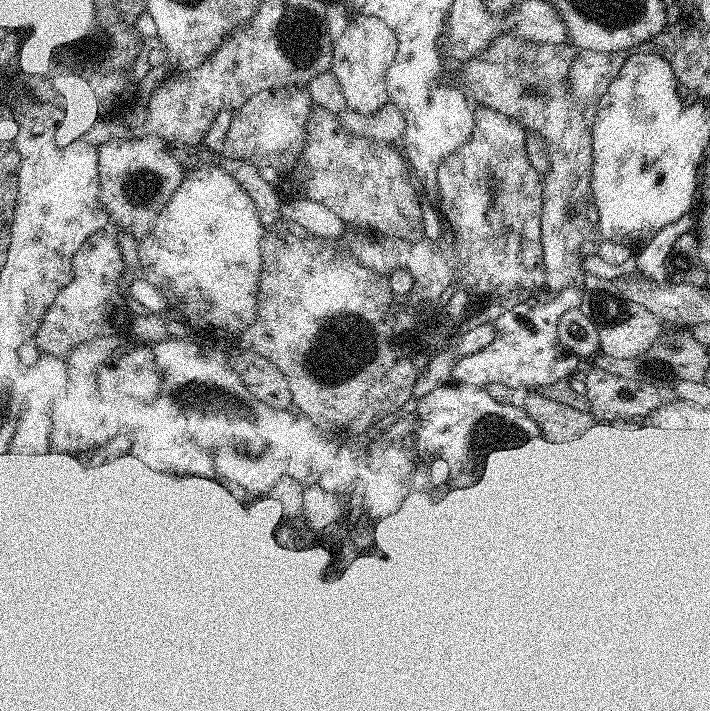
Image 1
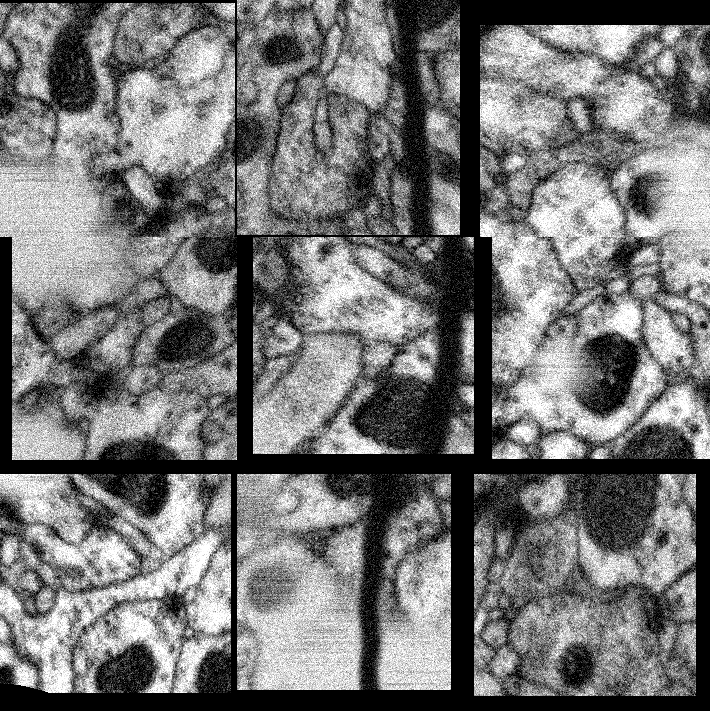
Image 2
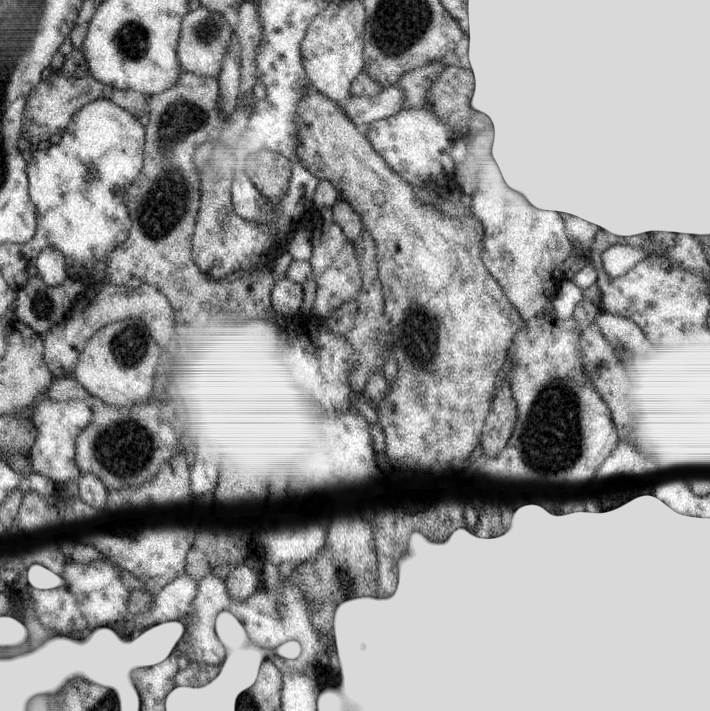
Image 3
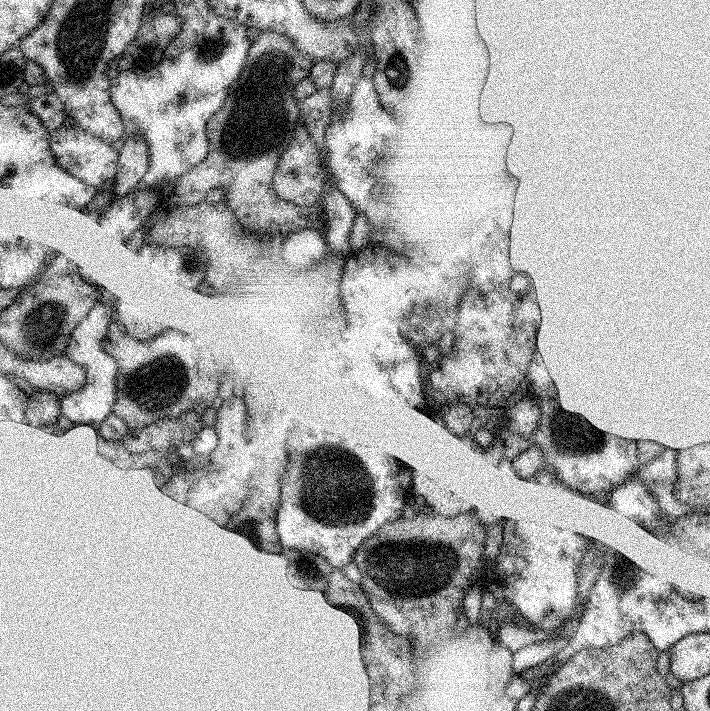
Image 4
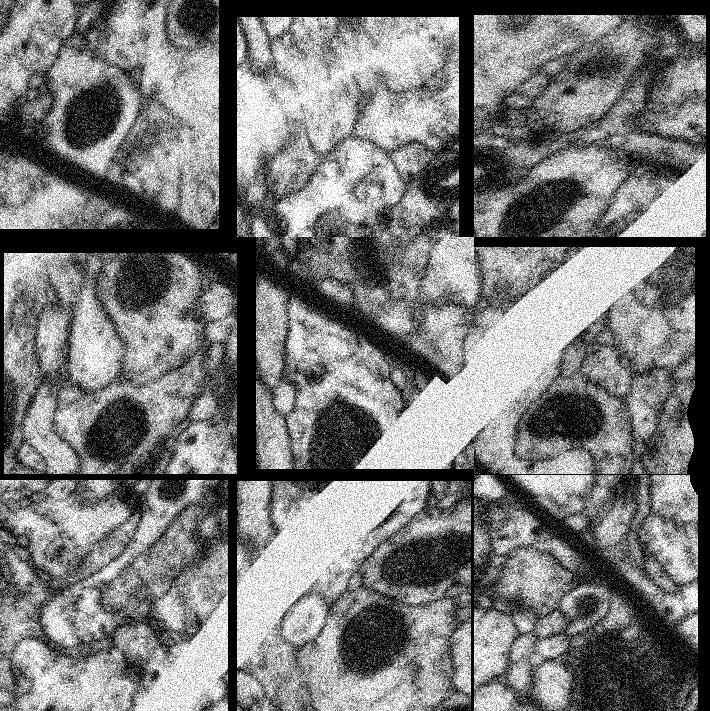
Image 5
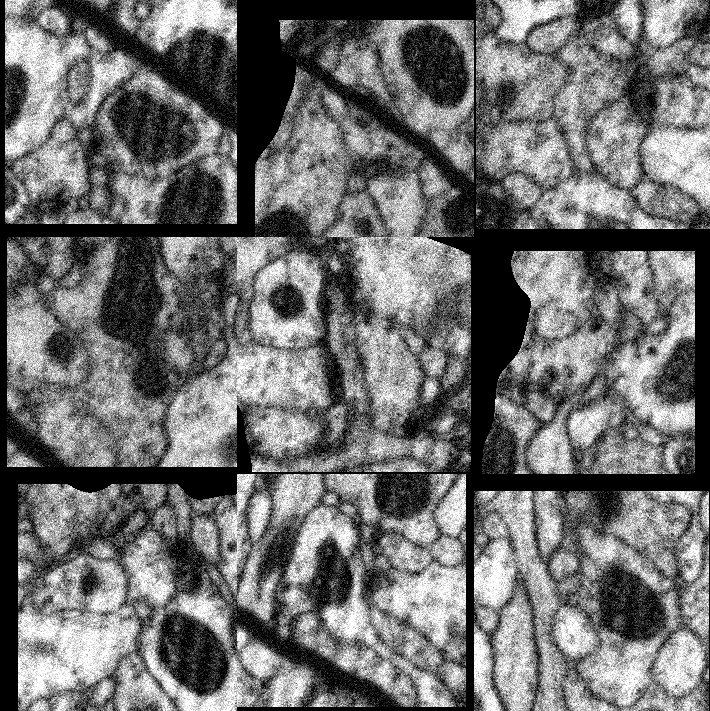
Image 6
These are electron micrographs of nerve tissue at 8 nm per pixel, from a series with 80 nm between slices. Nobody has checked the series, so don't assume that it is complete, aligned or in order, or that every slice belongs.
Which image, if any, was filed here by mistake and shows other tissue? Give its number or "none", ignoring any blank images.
none

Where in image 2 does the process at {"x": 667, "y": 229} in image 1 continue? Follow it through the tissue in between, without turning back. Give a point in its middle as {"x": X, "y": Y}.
{"x": 138, "y": 183}

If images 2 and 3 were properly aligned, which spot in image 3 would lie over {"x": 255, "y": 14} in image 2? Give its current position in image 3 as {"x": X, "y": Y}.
{"x": 152, "y": 84}

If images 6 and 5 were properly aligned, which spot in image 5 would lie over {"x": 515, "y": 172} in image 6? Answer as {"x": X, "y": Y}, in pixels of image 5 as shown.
{"x": 420, "y": 146}

